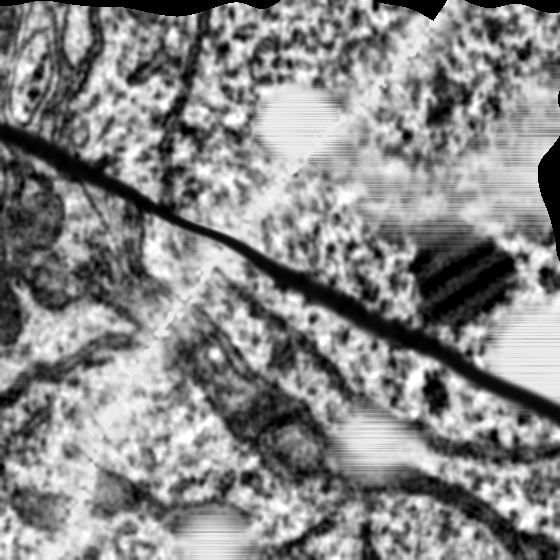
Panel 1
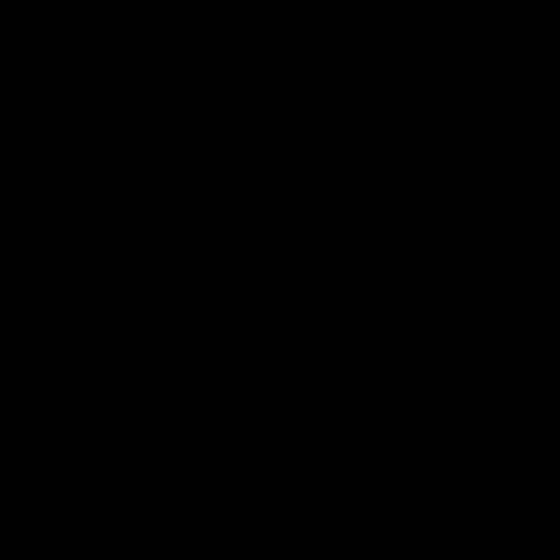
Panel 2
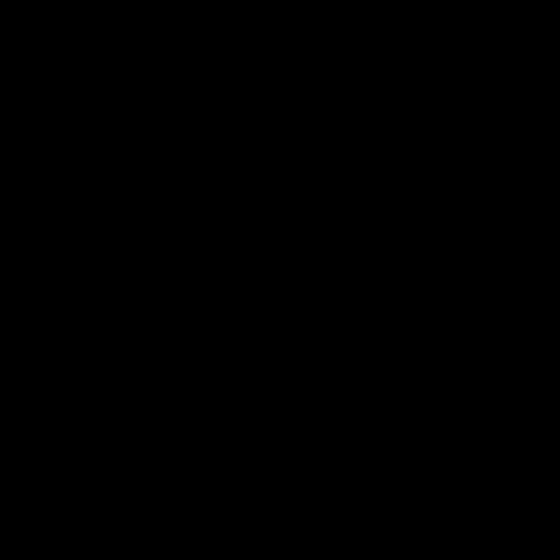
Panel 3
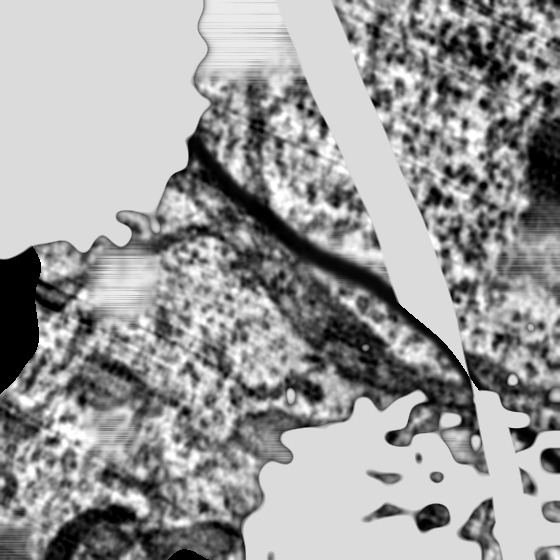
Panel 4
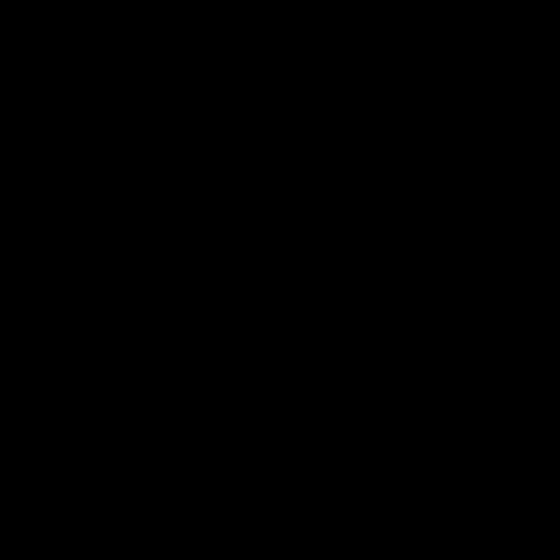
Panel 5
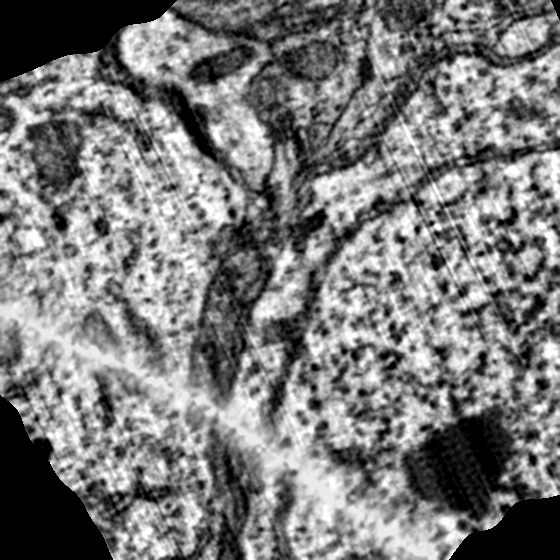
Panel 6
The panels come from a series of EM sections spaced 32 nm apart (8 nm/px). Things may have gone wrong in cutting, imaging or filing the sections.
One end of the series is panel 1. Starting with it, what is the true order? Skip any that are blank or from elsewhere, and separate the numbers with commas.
1, 4, 6

